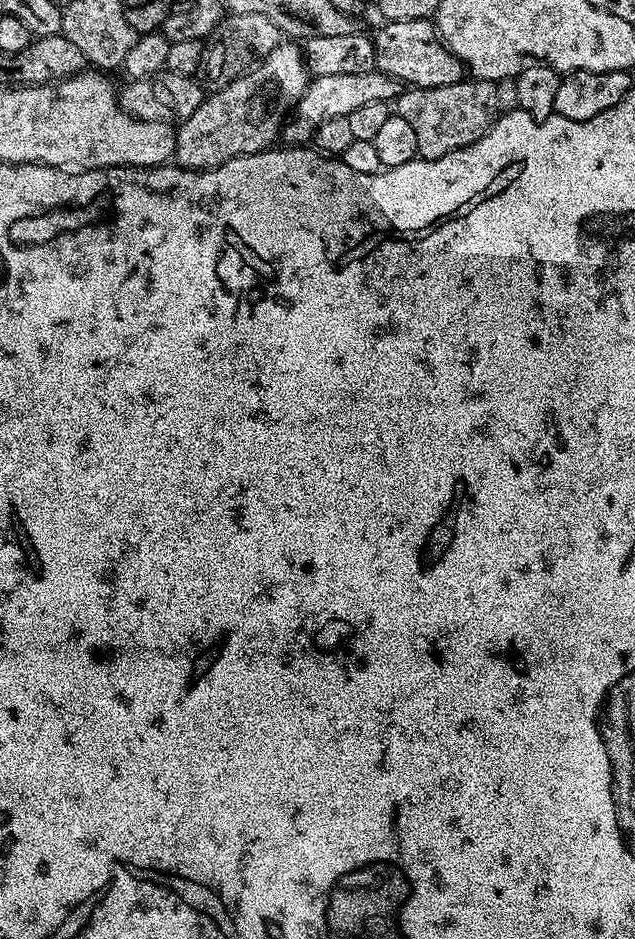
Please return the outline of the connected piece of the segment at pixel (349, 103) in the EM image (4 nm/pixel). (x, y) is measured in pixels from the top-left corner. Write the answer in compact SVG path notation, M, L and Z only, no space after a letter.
M367 72L366 74L326 74L312 76L309 79L302 98L292 109L282 125L282 140L288 146L304 146L311 141L314 130L330 118L348 116L350 110L358 110L366 102L392 102L400 95L402 85L393 76L385 72Z

